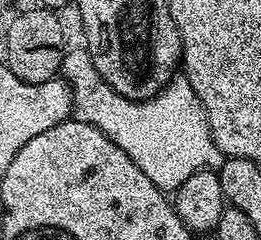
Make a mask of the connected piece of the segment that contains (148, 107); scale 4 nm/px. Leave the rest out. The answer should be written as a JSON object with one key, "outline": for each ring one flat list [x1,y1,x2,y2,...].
{"outline":[[84,48,67,49,60,74,70,86,73,117,100,128,120,152,128,152,128,160,132,160,156,188,173,192,188,180,188,176,196,176,196,172,205,170,217,172,221,168,224,155,212,140,204,108,185,76,171,78,159,94,137,102,120,96,116,88,99,76,92,56]]}

